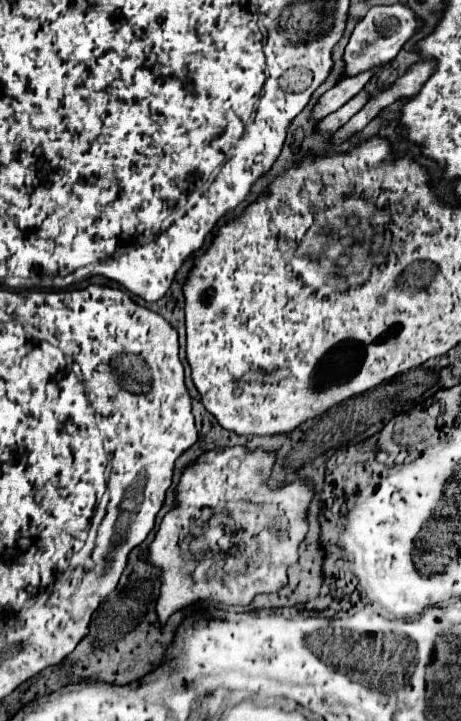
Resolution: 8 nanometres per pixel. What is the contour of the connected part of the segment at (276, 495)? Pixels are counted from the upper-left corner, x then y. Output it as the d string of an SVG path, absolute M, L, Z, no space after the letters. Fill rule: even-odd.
M235 446L235 448L225 448L221 452L203 454L195 466L185 468L176 488L177 506L164 516L155 539L149 546L149 562L161 568L164 573L161 577L164 582L161 582L160 597L155 607L162 626L165 625L168 617L191 602L213 600L219 604L247 606L255 594L277 592L287 584L287 566L297 560L297 546L307 534L305 512L307 512L307 504L313 498L313 486L309 486L307 482L295 482L279 490L269 490L265 478L271 472L273 462L275 458L269 452L255 450L247 454L245 448ZM221 502L227 504L243 502L245 506L241 506L241 512L245 516L245 522L241 522L239 526L235 522L229 522L231 520L229 514L219 516L217 512L213 512L213 516L217 516L217 522L209 522L207 530L203 526L197 530L195 522L201 522L201 510L211 506L221 506ZM192 536L195 538L189 542L189 552L191 550L197 552L181 554L181 541Z

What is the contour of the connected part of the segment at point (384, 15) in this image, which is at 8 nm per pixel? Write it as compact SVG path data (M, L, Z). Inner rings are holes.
M393 4L393 6L373 6L367 16L355 26L351 40L345 48L345 76L353 76L361 70L369 70L369 68L379 68L387 62L391 62L399 50L403 48L403 44L423 26L423 20L405 4Z

